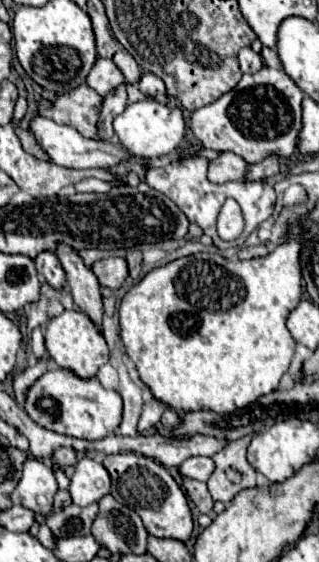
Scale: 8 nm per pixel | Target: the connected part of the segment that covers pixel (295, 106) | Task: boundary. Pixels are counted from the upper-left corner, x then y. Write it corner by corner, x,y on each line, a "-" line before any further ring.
263,66
255,74
243,74
239,84
219,100
193,110
191,130
205,148
235,152
247,164
259,164
273,154
289,158
301,130
301,100
303,92
283,70

